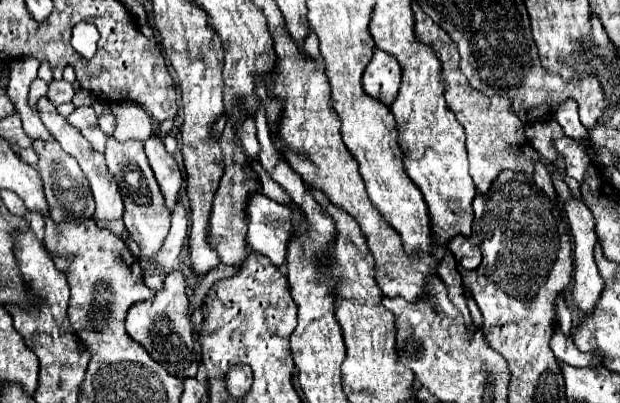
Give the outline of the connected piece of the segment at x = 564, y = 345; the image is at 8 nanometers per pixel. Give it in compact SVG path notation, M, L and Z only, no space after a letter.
M559 328L555 330L555 336L551 340L551 348L555 350L557 360L567 362L571 366L591 366L591 368L601 368L603 362L599 356L591 356L591 352L579 352L571 338L565 338Z

